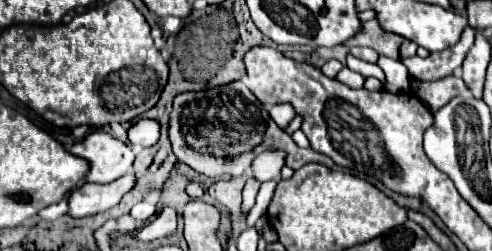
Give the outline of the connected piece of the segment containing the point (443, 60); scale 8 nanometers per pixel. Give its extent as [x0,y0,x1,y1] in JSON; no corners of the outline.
[401,27,475,81]

